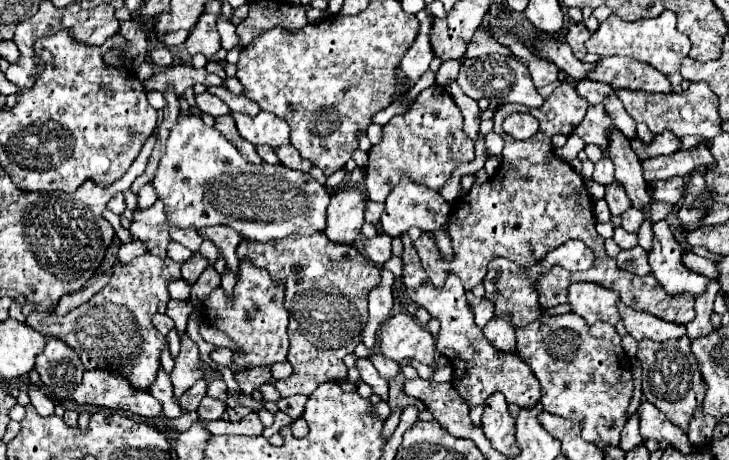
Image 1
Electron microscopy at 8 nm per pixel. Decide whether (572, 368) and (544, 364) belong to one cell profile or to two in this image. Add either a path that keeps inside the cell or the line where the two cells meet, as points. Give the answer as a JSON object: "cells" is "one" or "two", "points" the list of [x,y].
{"cells":"one","points":[[554,368]]}

